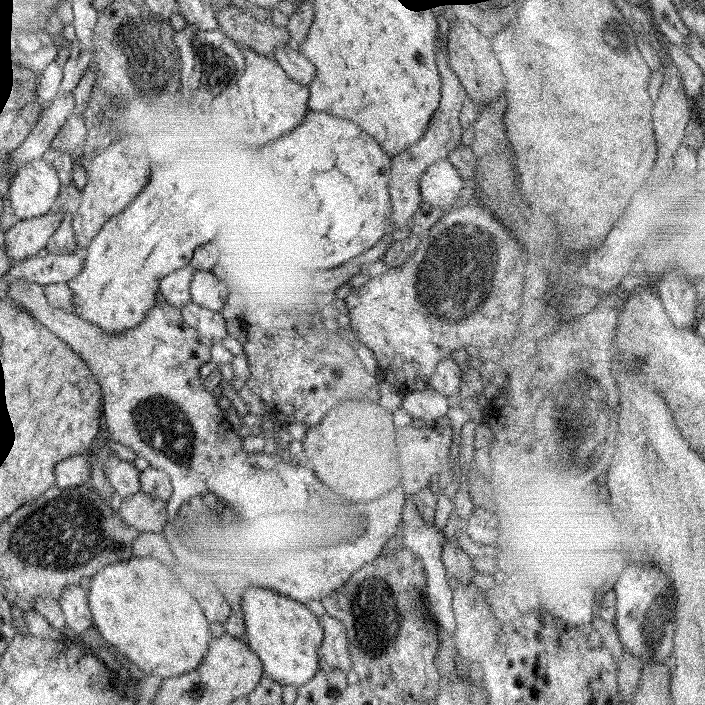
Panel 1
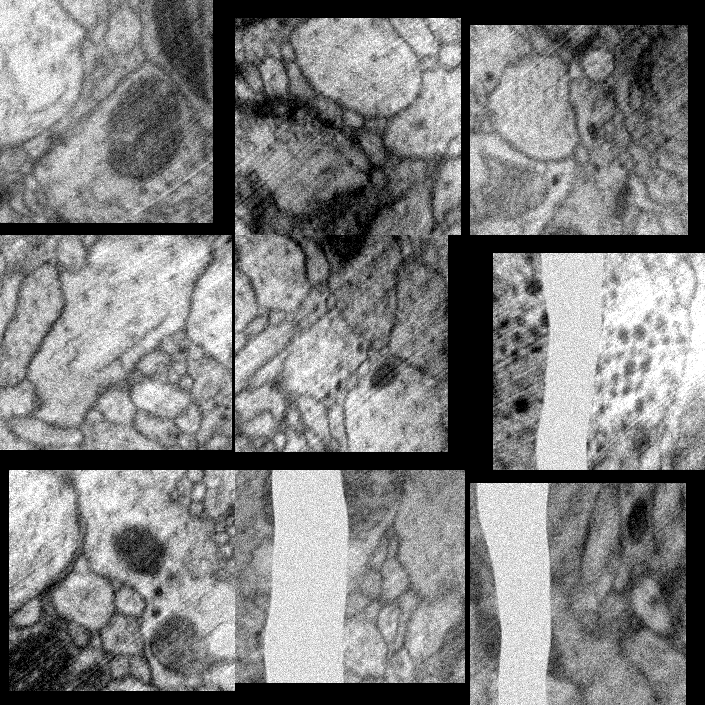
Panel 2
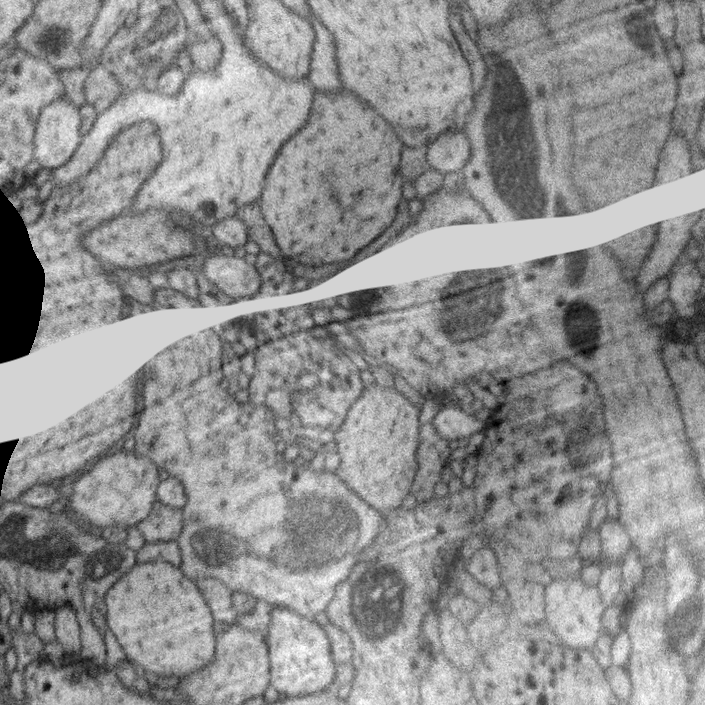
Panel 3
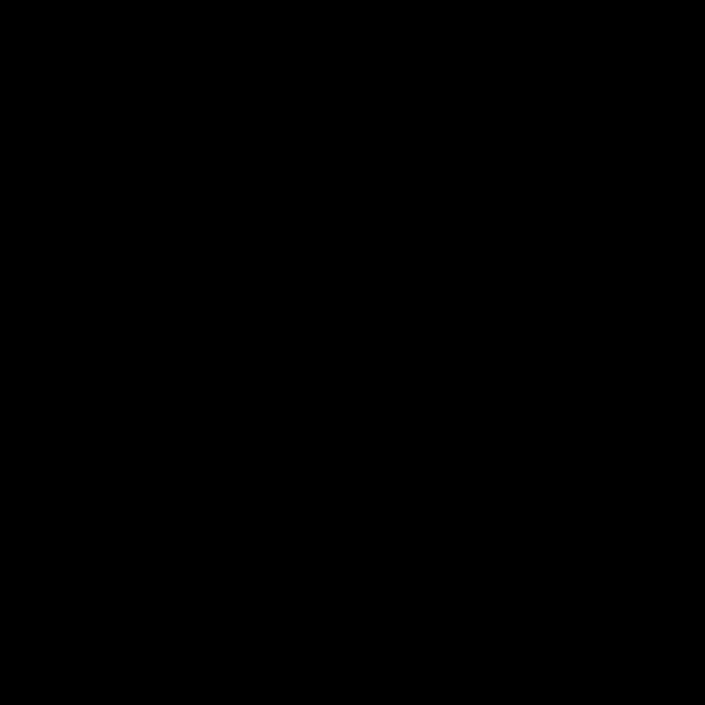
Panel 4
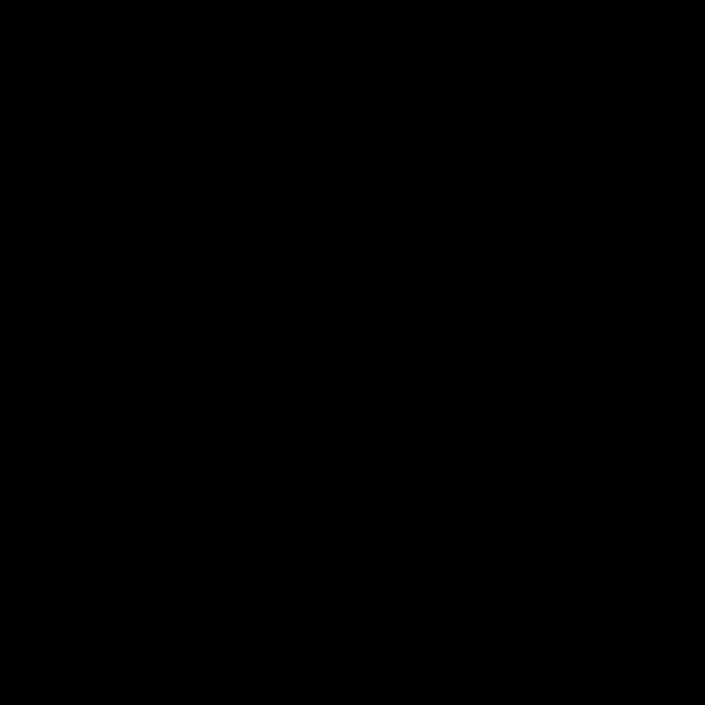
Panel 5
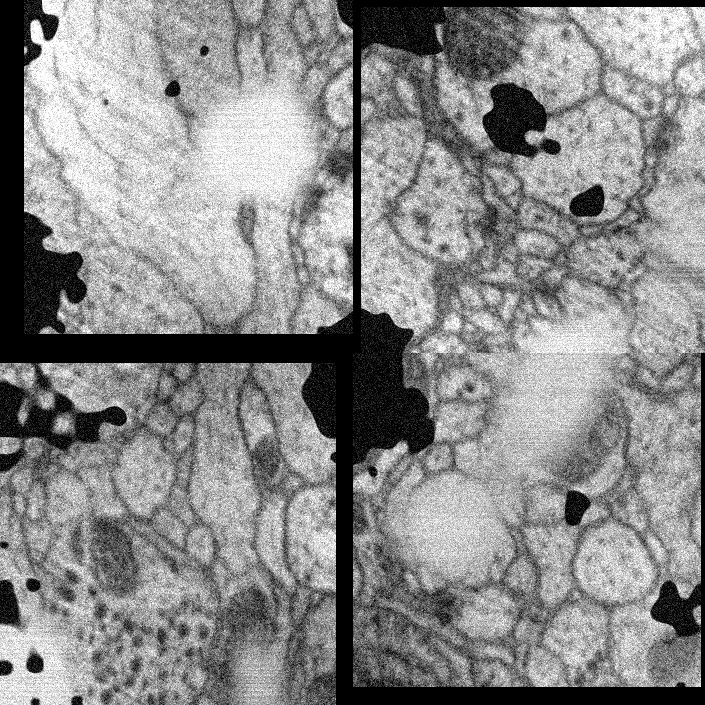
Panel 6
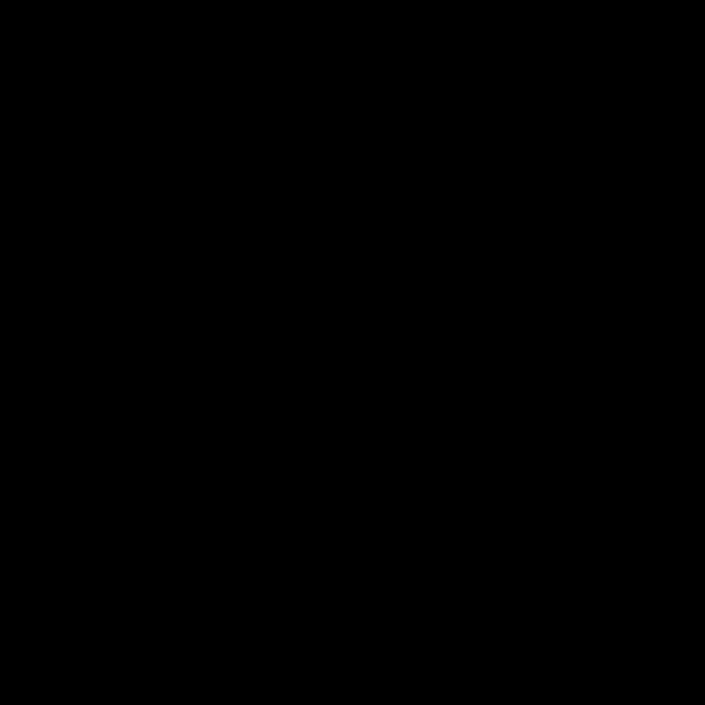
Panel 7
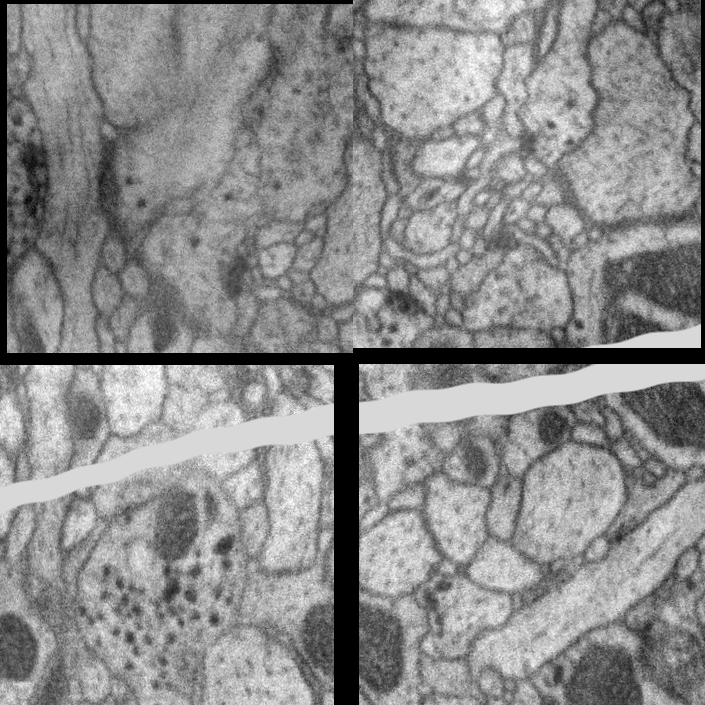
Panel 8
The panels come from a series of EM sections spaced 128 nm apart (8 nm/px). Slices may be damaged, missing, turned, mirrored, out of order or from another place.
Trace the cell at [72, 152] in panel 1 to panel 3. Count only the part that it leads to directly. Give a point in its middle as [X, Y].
[101, 89]

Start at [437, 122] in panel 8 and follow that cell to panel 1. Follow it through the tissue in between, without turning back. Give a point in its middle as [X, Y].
[317, 198]

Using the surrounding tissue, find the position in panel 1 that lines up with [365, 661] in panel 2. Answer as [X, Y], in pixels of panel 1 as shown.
[568, 598]

